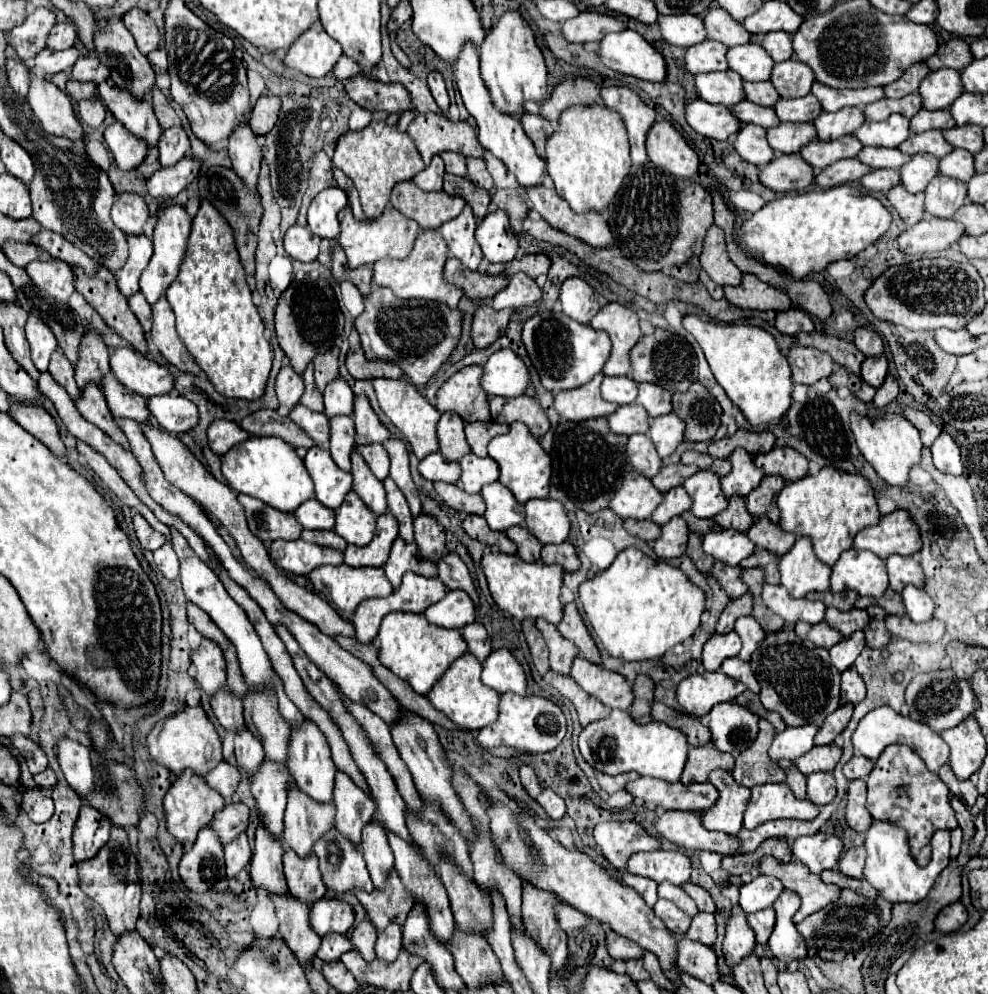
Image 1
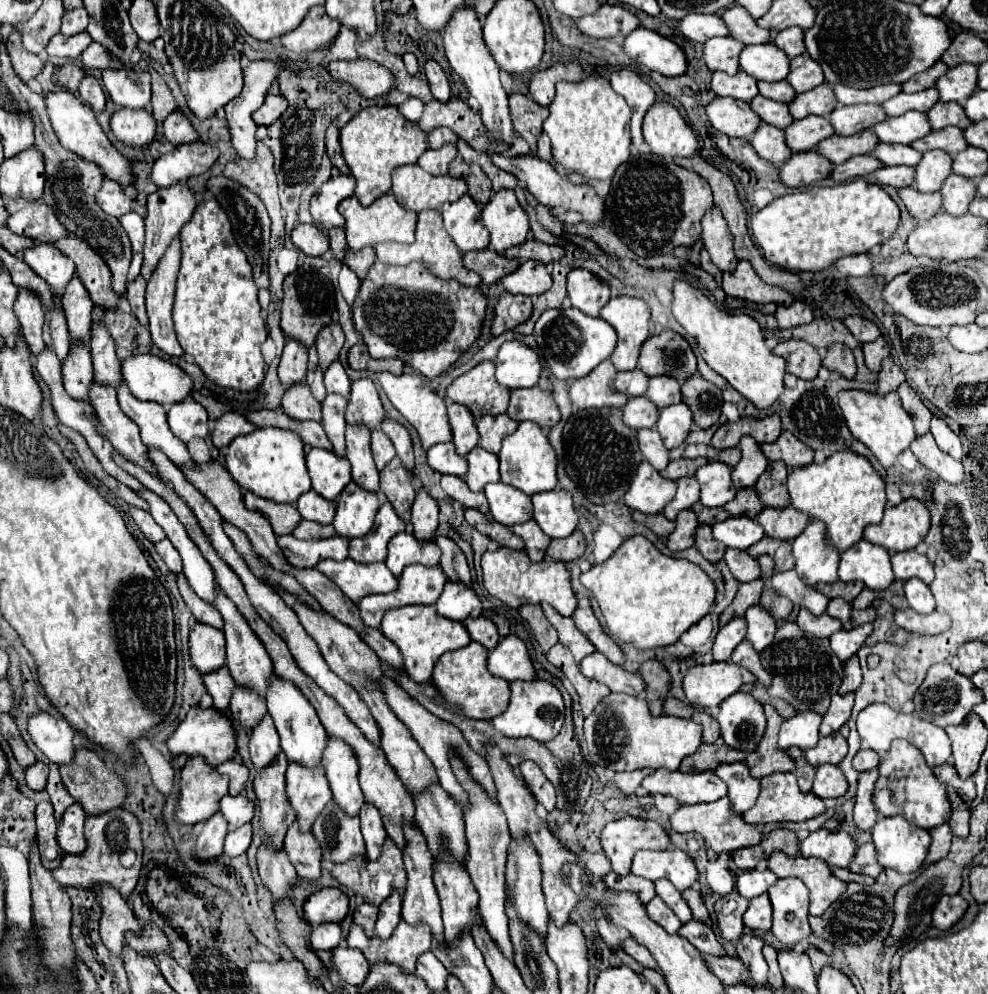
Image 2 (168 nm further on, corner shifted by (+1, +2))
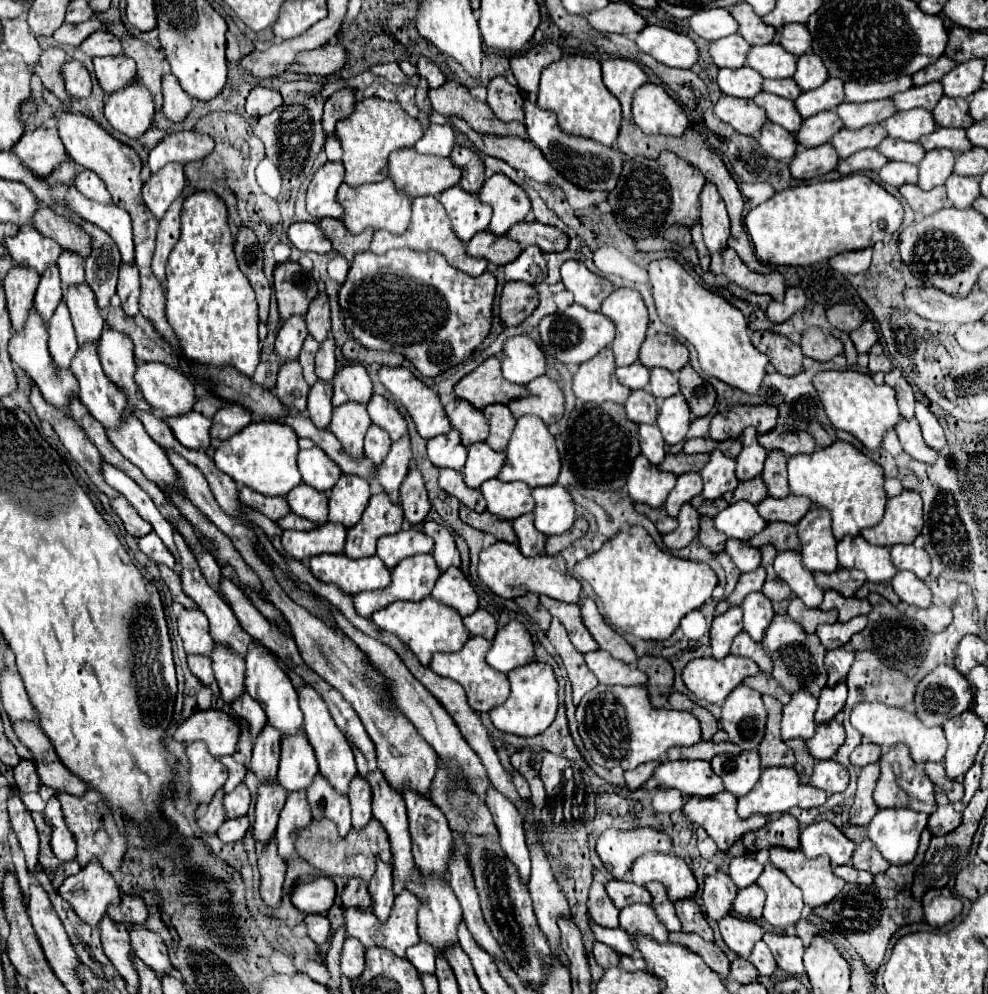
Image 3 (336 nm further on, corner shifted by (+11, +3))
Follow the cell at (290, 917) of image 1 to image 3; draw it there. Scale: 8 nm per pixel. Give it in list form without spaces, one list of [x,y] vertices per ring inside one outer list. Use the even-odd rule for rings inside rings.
[[[260,784],[256,798],[256,818],[252,826],[252,836],[258,846],[268,844],[274,838],[278,814],[284,808],[286,796],[288,792],[284,792],[280,784],[276,784],[276,788],[264,788],[264,784]]]

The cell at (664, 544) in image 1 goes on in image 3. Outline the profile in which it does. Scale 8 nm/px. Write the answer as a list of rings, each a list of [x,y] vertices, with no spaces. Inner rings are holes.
[[[684,504],[680,508],[680,514],[678,514],[678,528],[666,536],[662,536],[666,548],[670,550],[680,550],[684,546],[688,546],[694,538],[696,538],[696,532],[698,532],[698,512],[696,508],[692,508],[692,504]]]

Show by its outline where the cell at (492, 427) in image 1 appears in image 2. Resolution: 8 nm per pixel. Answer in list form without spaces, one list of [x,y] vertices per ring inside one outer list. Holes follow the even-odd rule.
[[[486,415],[478,419],[478,431],[480,431],[480,447],[484,447],[490,453],[498,453],[502,447],[502,439],[518,429],[518,421],[502,415]]]

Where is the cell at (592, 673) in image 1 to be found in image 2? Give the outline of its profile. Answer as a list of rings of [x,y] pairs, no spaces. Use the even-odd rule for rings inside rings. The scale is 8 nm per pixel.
[[[598,651],[588,655],[580,663],[580,669],[588,679],[596,679],[596,681],[608,685],[610,691],[616,691],[616,693],[642,695],[642,691],[646,687],[646,683],[642,683],[640,675],[630,673],[624,667],[618,667],[618,665],[606,661],[606,657],[602,657],[602,653],[598,653]]]

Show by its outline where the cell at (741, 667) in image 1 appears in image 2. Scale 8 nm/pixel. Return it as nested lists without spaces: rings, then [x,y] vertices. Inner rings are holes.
[[[744,639],[744,641],[734,649],[730,661],[736,663],[736,665],[742,665],[742,667],[746,667],[746,669],[750,669],[750,671],[758,677],[760,683],[770,685],[770,673],[762,667],[762,663],[760,663],[760,655],[758,655],[758,651],[750,645],[748,639]]]

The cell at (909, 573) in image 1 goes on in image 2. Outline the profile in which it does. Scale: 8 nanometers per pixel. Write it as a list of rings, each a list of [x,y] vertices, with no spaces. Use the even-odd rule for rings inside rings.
[[[902,551],[902,553],[894,553],[892,555],[892,567],[894,567],[894,575],[896,579],[910,579],[910,577],[920,577],[924,583],[932,583],[934,581],[934,569],[932,563],[926,555],[920,555],[918,551]]]

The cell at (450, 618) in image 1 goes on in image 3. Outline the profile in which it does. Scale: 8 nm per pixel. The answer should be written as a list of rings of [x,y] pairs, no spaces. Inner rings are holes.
[[[448,568],[448,572],[442,572],[432,590],[432,596],[440,604],[458,610],[460,616],[468,616],[478,608],[478,596],[460,568]]]

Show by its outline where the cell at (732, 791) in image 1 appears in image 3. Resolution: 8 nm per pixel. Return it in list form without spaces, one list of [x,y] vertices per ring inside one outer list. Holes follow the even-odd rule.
[[[746,750],[738,756],[722,754],[716,756],[710,764],[712,770],[724,780],[726,790],[736,798],[748,794],[760,780],[760,756],[756,750]]]

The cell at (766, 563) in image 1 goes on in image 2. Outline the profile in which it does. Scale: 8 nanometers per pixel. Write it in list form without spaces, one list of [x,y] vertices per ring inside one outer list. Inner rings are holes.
[[[762,537],[762,541],[754,543],[748,549],[748,553],[752,557],[760,557],[760,555],[768,553],[776,563],[776,571],[786,571],[786,569],[794,567],[794,557],[792,557],[790,549],[792,549],[792,541],[778,541],[774,537]]]

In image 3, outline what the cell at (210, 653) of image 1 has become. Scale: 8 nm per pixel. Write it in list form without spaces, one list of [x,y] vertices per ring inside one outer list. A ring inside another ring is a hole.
[[[184,610],[178,618],[178,634],[184,642],[186,654],[212,654],[212,638],[208,632],[208,620],[200,610]]]

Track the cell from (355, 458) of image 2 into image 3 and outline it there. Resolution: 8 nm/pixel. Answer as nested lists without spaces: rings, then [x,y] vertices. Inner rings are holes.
[[[344,404],[334,408],[334,416],[330,422],[330,432],[340,440],[344,452],[350,458],[362,458],[362,440],[370,426],[370,416],[364,404]]]

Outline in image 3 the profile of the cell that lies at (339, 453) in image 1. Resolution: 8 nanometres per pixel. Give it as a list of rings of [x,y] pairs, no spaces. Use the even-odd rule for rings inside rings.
[[[320,380],[310,388],[308,394],[308,416],[316,428],[326,430],[332,420],[332,384],[322,384]]]

